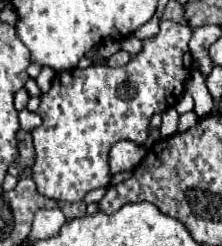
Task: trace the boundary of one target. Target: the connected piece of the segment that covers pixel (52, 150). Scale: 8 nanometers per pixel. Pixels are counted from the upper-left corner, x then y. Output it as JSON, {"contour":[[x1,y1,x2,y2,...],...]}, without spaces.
{"contour":[[160,20,158,34,142,40,142,52,132,56,132,60,126,66,120,68,90,66,86,70,74,68,58,74,60,84,54,82,52,88,46,94,42,94,42,102,38,108,38,114,42,116,42,126,32,130,36,158,30,170,32,170,32,180,36,182,40,194,58,202,60,200,78,202,84,198,86,192,108,184,110,180,108,154,112,144,118,140,132,140,144,144,148,136,150,118,154,114,162,114,164,110,180,102,192,68,192,54,188,50,190,36,192,36,190,26,172,20]]}

